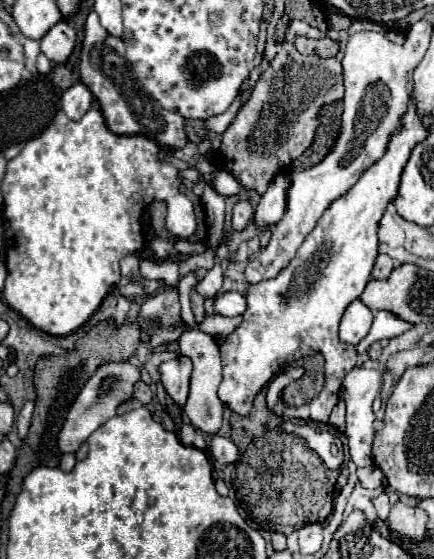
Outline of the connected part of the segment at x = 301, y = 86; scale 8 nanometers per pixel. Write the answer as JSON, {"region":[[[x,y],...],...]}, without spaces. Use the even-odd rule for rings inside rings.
{"region":[[[298,20],[290,22],[280,52],[274,56],[268,70],[260,76],[250,98],[244,102],[244,106],[236,114],[236,120],[226,128],[222,136],[220,154],[224,156],[226,170],[242,184],[244,190],[262,196],[270,180],[296,160],[296,152],[298,152],[296,148],[300,148],[300,154],[302,154],[304,148],[308,148],[314,142],[316,128],[320,126],[320,120],[318,120],[320,108],[336,100],[342,100],[344,86],[342,86],[340,60],[344,57],[346,38],[360,30],[380,30],[388,40],[396,44],[404,42],[402,34],[384,30],[384,26],[368,20],[354,20],[350,26],[350,32],[328,30],[326,34],[322,34],[318,28],[312,28],[304,22],[298,22]],[[296,34],[302,34],[308,38],[324,38],[324,36],[334,38],[340,44],[340,52],[328,60],[320,60],[318,56],[304,56],[294,48]]]}

